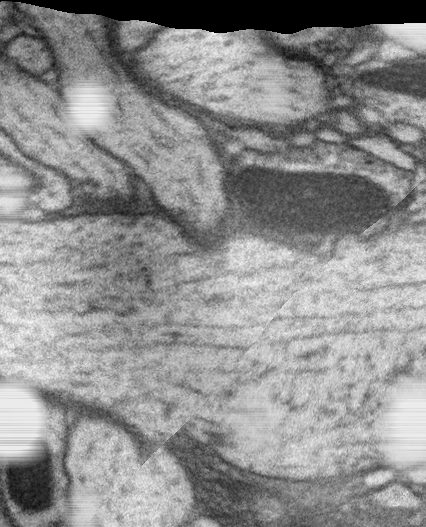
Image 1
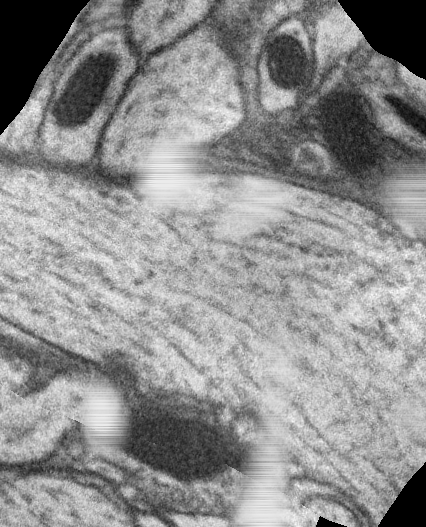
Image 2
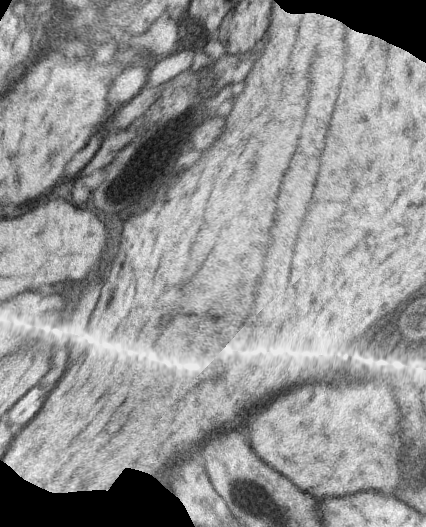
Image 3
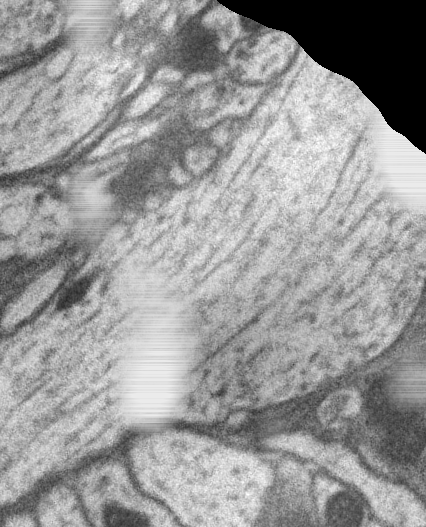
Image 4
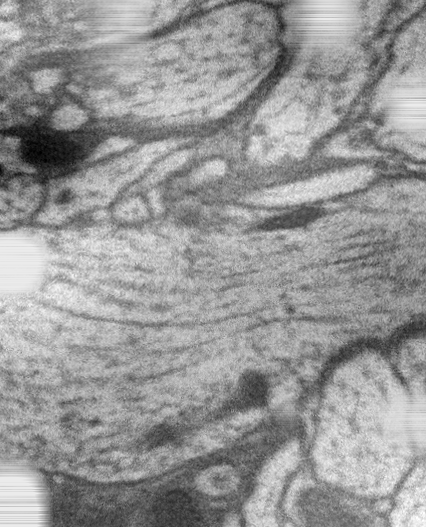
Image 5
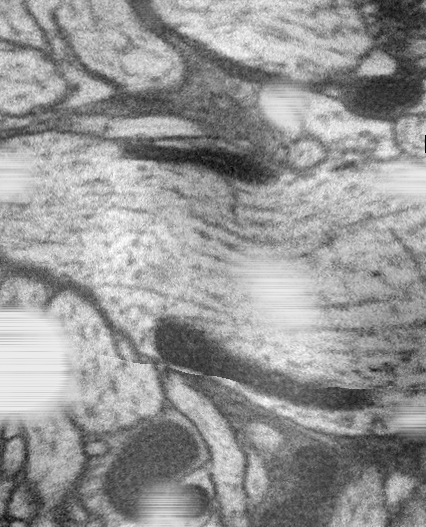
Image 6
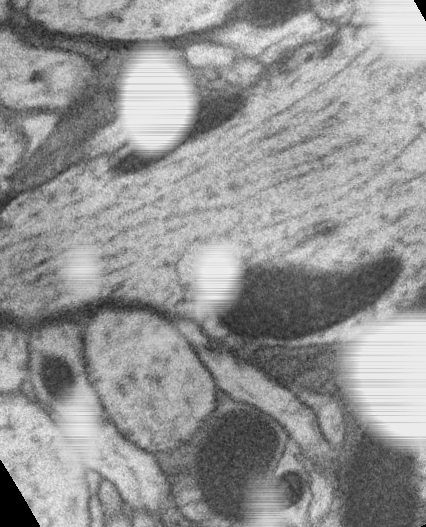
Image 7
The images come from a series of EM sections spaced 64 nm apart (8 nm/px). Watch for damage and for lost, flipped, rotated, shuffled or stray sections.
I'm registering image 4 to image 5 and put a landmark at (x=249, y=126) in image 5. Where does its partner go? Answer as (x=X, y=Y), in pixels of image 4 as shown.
(x=43, y=188)

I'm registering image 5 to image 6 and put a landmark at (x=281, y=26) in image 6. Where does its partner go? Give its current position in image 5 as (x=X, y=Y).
(x=180, y=87)

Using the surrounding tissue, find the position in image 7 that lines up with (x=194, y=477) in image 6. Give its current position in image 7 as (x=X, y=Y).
(x=280, y=463)

